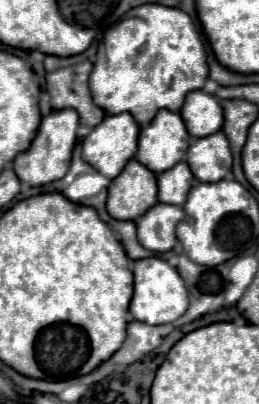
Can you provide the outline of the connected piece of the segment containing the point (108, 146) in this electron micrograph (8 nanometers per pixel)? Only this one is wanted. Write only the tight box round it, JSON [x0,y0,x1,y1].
[82,113,138,179]

